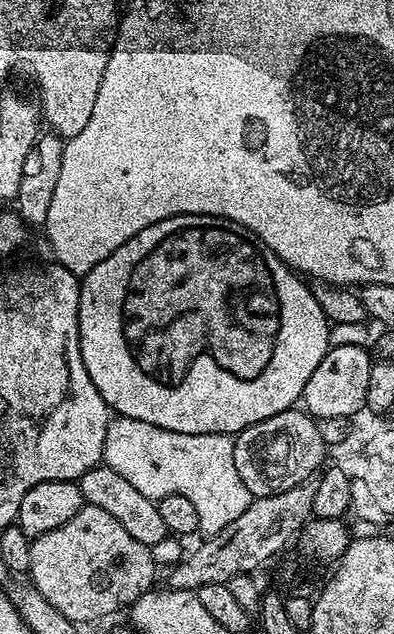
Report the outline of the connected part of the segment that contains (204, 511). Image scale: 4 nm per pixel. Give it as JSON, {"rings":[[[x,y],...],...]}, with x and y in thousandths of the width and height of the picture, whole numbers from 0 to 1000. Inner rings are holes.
{"rings":[[[292,656],[266,688],[261,729],[383,787],[442,779],[475,784],[490,801],[500,801],[508,831],[563,833],[591,826],[637,798],[642,781],[612,763],[612,751],[602,751],[586,708],[515,710],[515,697],[513,685],[462,685],[358,662]]]}

